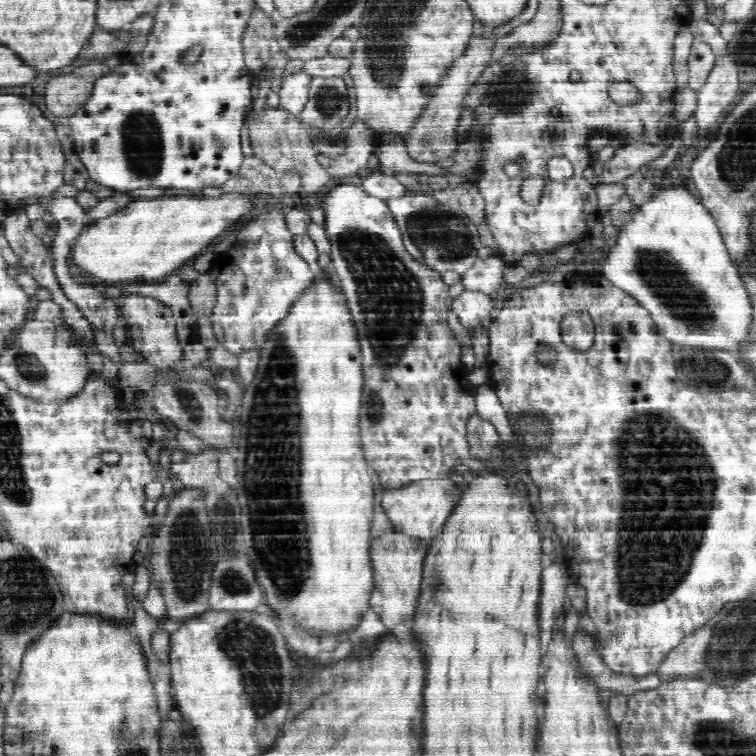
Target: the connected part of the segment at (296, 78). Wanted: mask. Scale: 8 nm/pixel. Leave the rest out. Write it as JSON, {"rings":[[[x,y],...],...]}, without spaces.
{"rings":[[[302,70],[295,74],[284,75],[278,90],[279,106],[289,113],[300,114],[309,99],[310,78],[311,76]]]}

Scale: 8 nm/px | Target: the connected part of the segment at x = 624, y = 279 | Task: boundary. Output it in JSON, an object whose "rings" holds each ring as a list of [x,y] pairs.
{"rings":[[[667,185],[639,205],[634,216],[621,226],[616,245],[602,259],[602,275],[626,294],[638,298],[668,340],[682,346],[735,352],[750,327],[751,301],[720,236],[714,217],[691,187],[684,190]]]}

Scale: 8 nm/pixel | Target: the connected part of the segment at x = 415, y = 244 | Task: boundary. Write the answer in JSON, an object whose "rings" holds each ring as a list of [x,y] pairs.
{"rings":[[[404,194],[386,201],[401,230],[406,250],[418,262],[440,273],[457,272],[462,276],[479,259],[479,232],[466,213],[446,208],[445,204],[440,204],[428,194]]]}

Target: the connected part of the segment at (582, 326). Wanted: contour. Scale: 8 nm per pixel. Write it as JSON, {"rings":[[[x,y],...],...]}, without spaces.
{"rings":[[[570,310],[562,322],[562,338],[566,346],[574,346],[580,350],[588,350],[594,342],[594,323],[590,320],[590,315],[586,316],[583,311]]]}

